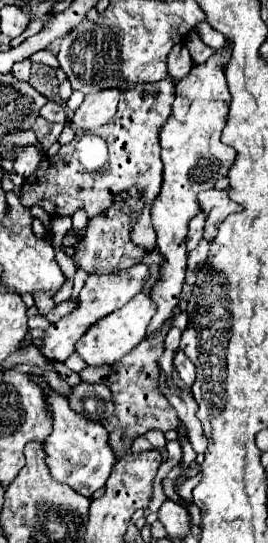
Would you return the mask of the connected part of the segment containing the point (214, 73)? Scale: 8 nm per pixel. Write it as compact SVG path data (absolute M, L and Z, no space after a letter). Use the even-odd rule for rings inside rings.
M229 41L221 51L215 51L205 63L193 65L193 69L175 85L177 99L173 103L173 113L159 133L161 159L165 169L161 193L151 207L151 219L157 233L155 249L167 261L161 265L161 279L151 289L151 299L157 303L157 313L151 319L149 333L155 333L179 303L187 271L187 223L201 211L197 195L201 191L207 191L209 187L215 187L215 183L227 175L237 157L237 151L233 151L233 147L229 145L223 145L219 139L225 127L231 101L225 81L225 63L231 59L231 53L233 47Z

